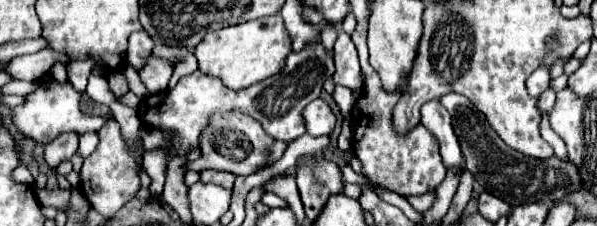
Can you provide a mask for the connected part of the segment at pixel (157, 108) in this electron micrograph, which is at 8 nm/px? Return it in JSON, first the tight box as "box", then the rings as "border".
{"box":[138,44,334,196],"border":[[[318,44],[318,48],[308,48],[306,52],[292,52],[286,58],[286,66],[282,68],[282,72],[252,84],[244,90],[230,90],[222,84],[222,80],[214,78],[214,76],[206,76],[200,70],[184,76],[178,80],[178,84],[166,92],[160,94],[150,94],[146,100],[140,102],[138,106],[138,118],[142,124],[146,124],[148,128],[160,130],[164,140],[166,140],[166,148],[154,148],[154,150],[146,150],[144,152],[144,172],[150,176],[150,194],[152,196],[160,196],[164,180],[166,180],[166,170],[168,170],[168,162],[178,156],[178,158],[186,158],[192,150],[200,148],[200,136],[204,132],[204,128],[208,126],[210,116],[214,114],[224,114],[224,112],[244,112],[250,118],[258,120],[262,124],[262,128],[276,140],[282,142],[292,142],[296,138],[300,138],[306,132],[306,124],[304,124],[304,116],[302,110],[320,96],[322,92],[322,84],[326,78],[330,78],[334,74],[334,58],[330,52],[326,52],[322,48],[322,44]]]}

